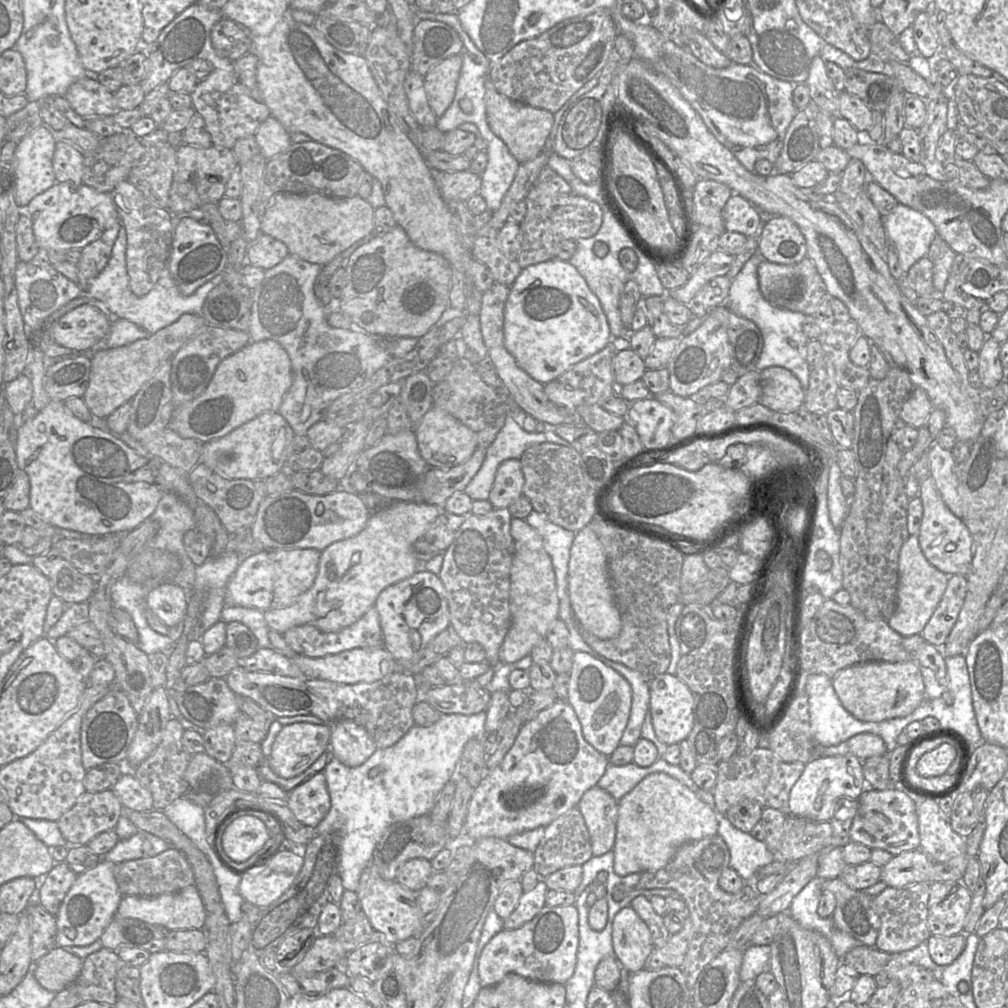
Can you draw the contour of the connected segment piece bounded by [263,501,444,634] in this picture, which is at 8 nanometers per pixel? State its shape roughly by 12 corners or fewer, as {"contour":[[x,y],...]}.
{"contour":[[392,502],[320,554],[311,588],[265,611],[283,634],[337,632],[422,565],[444,510]]}

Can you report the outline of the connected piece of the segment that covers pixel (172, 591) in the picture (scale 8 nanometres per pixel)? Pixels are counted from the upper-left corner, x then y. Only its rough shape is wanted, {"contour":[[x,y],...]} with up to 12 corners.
{"contour":[[173,582],[151,589],[145,602],[168,627],[183,621],[187,592]]}

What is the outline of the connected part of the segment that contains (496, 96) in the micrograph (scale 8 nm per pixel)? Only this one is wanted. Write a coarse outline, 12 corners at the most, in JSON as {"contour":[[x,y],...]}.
{"contour":[[485,81],[492,132],[520,164],[545,148],[554,114]]}

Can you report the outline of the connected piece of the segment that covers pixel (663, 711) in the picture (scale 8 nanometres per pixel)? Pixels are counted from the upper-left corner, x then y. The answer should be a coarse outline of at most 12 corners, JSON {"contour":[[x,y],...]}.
{"contour":[[676,675],[649,682],[652,725],[666,745],[686,739],[694,698]]}

